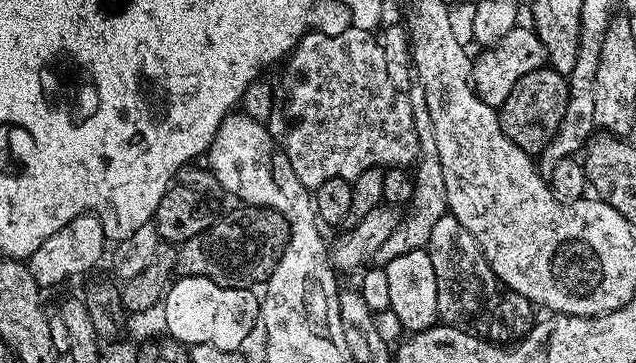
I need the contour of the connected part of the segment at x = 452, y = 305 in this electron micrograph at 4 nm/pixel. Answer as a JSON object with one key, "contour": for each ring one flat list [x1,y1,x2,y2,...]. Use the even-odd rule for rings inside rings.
{"contour":[[447,212,434,224,426,249,437,276,439,321,444,324,463,323,463,318,470,317,480,306,480,281,486,275,486,263,480,246,454,215]]}

